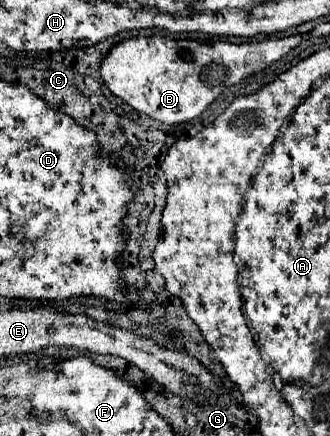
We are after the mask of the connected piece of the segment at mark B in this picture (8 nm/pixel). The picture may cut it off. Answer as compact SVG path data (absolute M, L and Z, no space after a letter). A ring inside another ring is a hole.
M166 36L128 38L118 42L100 64L100 76L108 90L162 124L182 124L198 118L226 86L264 70L262 62L276 62L292 48L290 38L270 38L264 42L196 42L170 40Z

